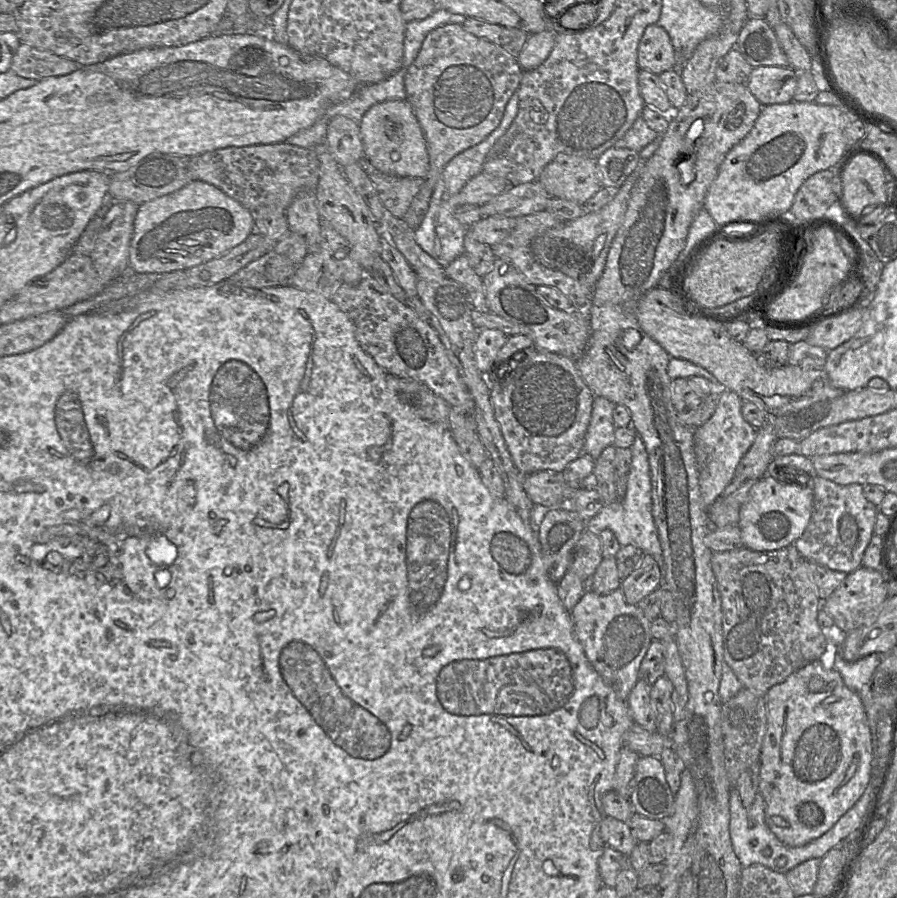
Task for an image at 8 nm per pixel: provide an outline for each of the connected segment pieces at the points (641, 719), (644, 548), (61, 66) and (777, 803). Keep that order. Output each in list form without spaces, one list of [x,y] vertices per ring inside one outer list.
[[[638,680],[626,699],[634,724],[649,731],[656,730],[655,713],[650,699],[651,685]]]
[[[638,434],[630,449],[632,461],[625,496],[605,505],[594,517],[586,522],[586,530],[600,534],[602,531],[609,529],[614,533],[621,546],[631,545],[639,548],[644,555],[651,555],[661,570],[663,582],[665,567],[662,561],[662,548],[657,528],[652,515],[652,484],[648,454],[642,438]]]
[[[21,43],[13,56],[10,71],[22,78],[39,81],[47,77],[68,75],[78,67],[69,58]]]
[[[825,659],[808,663],[793,672],[783,682],[771,687],[765,695],[766,731],[760,753],[758,792],[765,802],[765,822],[774,835],[786,846],[803,846],[827,832],[863,795],[871,778],[873,746],[866,710],[860,696],[849,689],[840,673]]]

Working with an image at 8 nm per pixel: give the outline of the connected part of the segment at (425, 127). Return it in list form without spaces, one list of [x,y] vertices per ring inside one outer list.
[[[446,24],[427,35],[416,59],[407,69],[404,82],[406,100],[421,126],[429,156],[428,174],[403,217],[412,229],[417,229],[423,221],[435,186],[448,162],[462,151],[482,142],[498,127],[509,99],[520,85],[523,73],[516,58],[500,46],[467,32],[461,24]]]

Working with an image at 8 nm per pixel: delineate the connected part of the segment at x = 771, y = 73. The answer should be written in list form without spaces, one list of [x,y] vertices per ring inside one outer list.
[[[754,67],[748,88],[762,106],[788,103],[793,100],[798,71],[791,67]]]

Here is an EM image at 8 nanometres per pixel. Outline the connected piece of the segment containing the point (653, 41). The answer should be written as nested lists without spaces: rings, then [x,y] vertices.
[[[657,24],[647,26],[638,46],[640,69],[660,75],[676,68],[676,53],[666,30]]]

